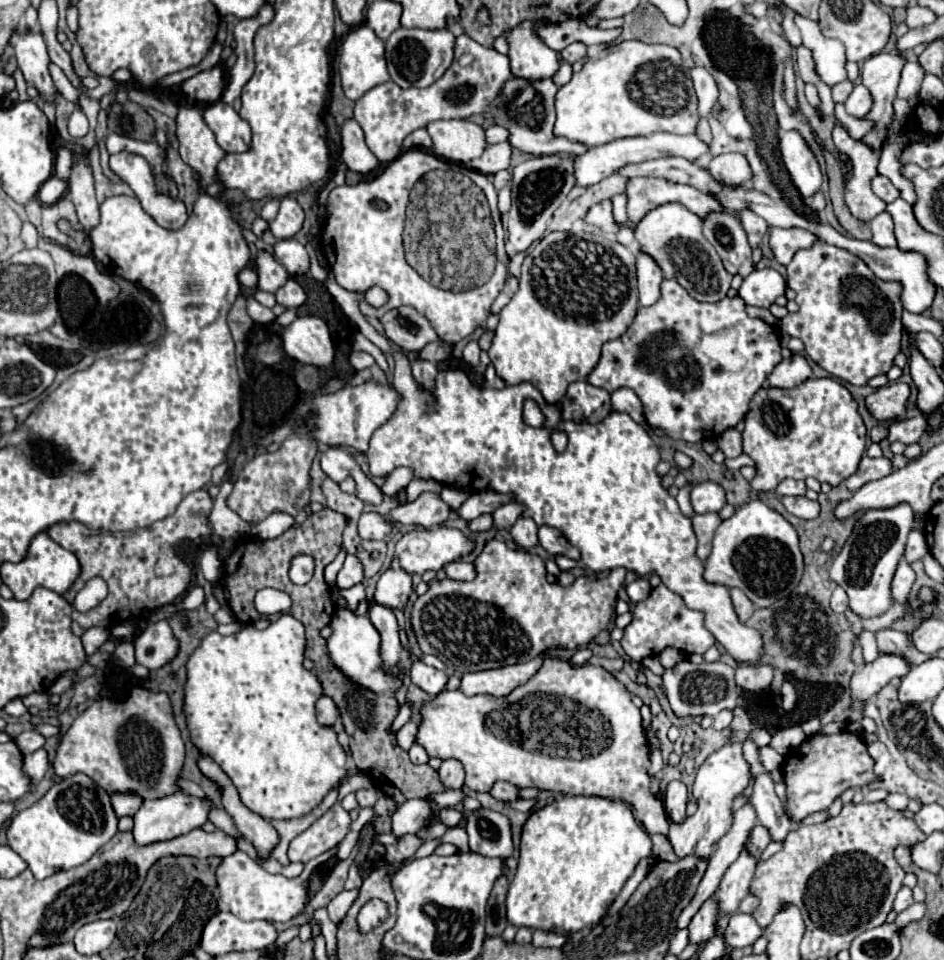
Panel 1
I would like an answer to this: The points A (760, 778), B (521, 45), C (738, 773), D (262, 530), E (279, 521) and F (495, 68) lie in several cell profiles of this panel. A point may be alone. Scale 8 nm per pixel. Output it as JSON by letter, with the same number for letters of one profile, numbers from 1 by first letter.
{"A":1,"B":2,"C":3,"D":4,"E":4,"F":5}

